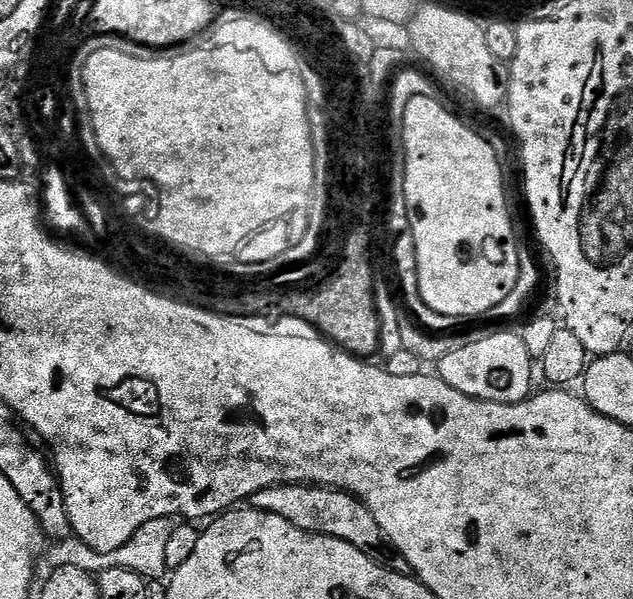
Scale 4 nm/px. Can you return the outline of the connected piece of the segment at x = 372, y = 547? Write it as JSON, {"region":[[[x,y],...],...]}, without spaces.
{"region":[[[281,484],[268,486],[268,490],[260,490],[252,494],[249,507],[276,514],[284,518],[284,522],[292,522],[305,532],[320,534],[328,538],[340,538],[340,542],[348,542],[348,546],[356,546],[360,554],[368,554],[372,562],[384,566],[390,572],[399,572],[405,576],[414,576],[412,566],[408,566],[408,558],[392,546],[392,542],[380,530],[380,522],[372,518],[372,510],[364,502],[360,502],[350,492],[341,492],[339,488],[323,488],[321,484]]]}

